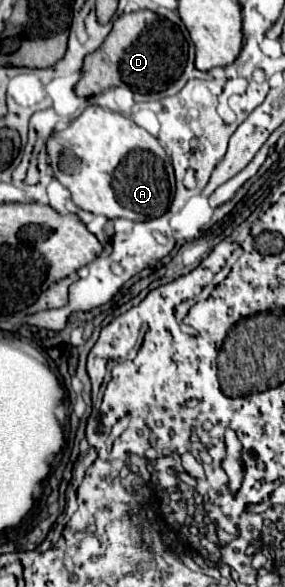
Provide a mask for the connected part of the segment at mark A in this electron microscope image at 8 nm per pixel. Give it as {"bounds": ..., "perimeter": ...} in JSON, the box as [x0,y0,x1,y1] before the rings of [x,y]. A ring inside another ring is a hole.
{"bounds":[47,106,175,220],"perimeter":[[[89,106],[65,130],[51,134],[47,154],[55,178],[71,192],[81,210],[107,218],[151,220],[165,214],[171,204],[175,176],[165,148],[123,114]]]}

